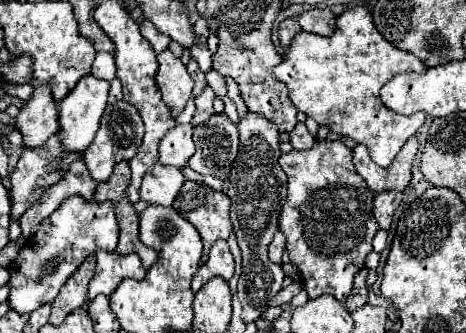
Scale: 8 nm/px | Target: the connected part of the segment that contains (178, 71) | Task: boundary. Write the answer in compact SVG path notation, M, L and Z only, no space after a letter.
M170 50L158 54L158 64L160 68L156 74L156 82L162 92L162 102L172 110L172 116L176 118L190 100L194 82L190 80L186 66L178 58L174 58Z

